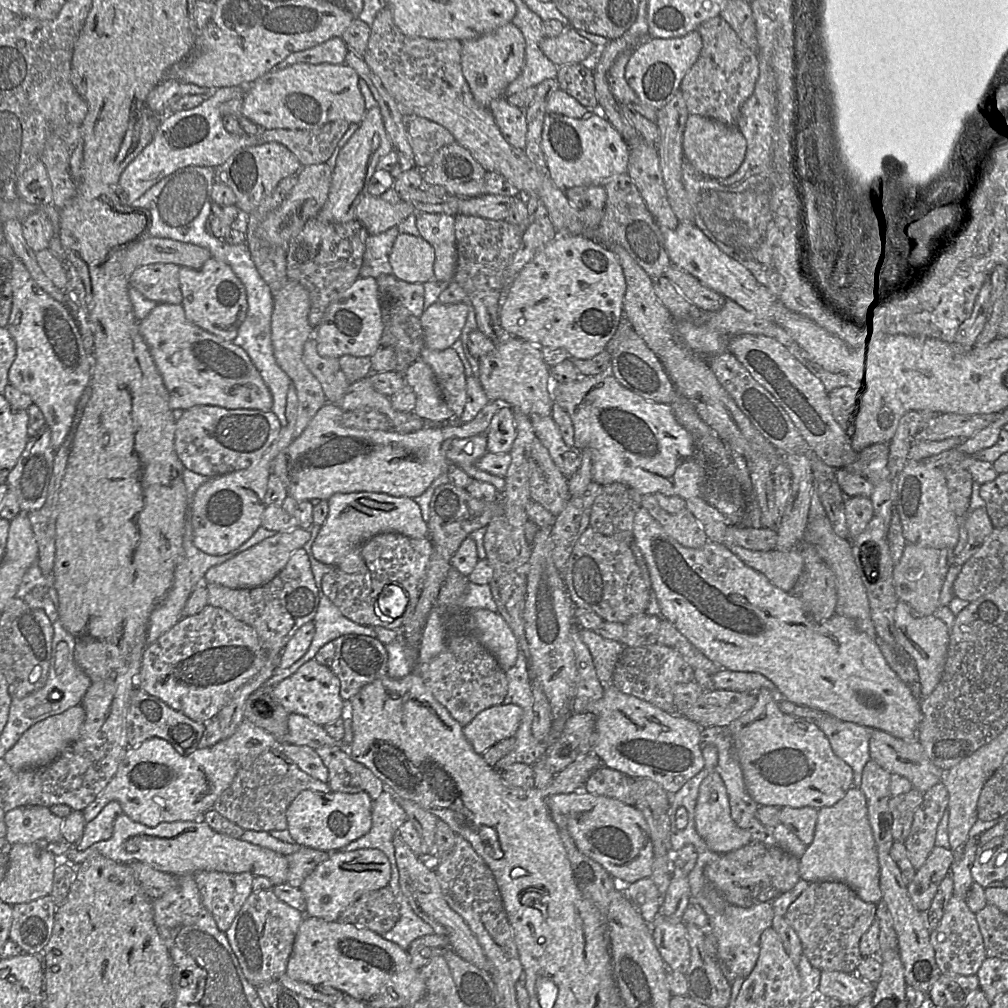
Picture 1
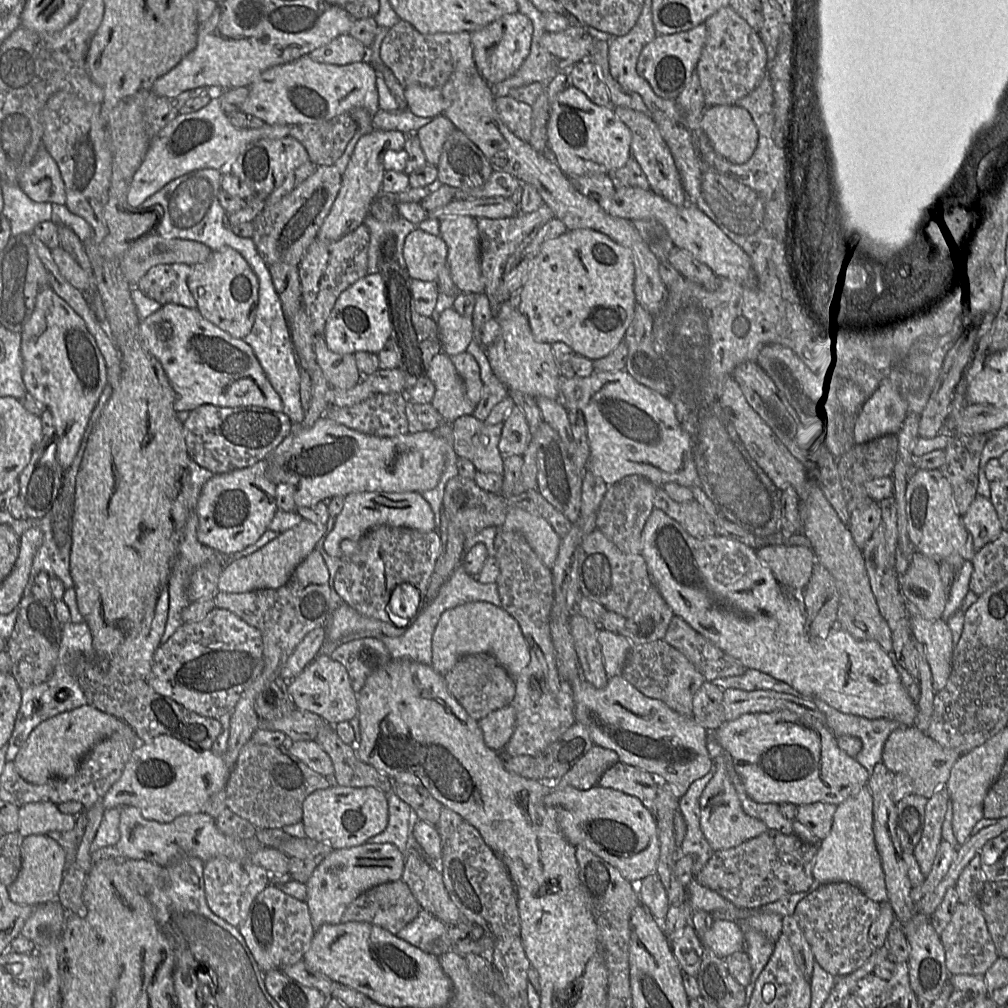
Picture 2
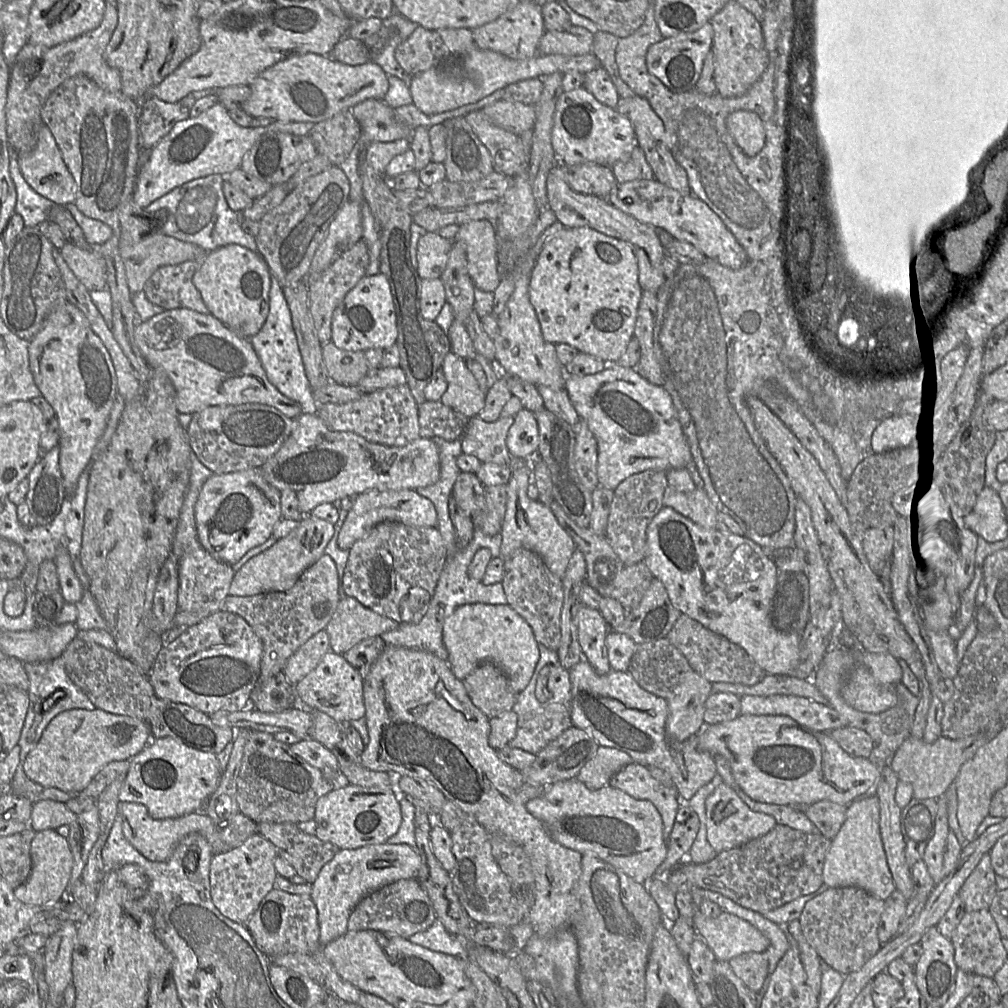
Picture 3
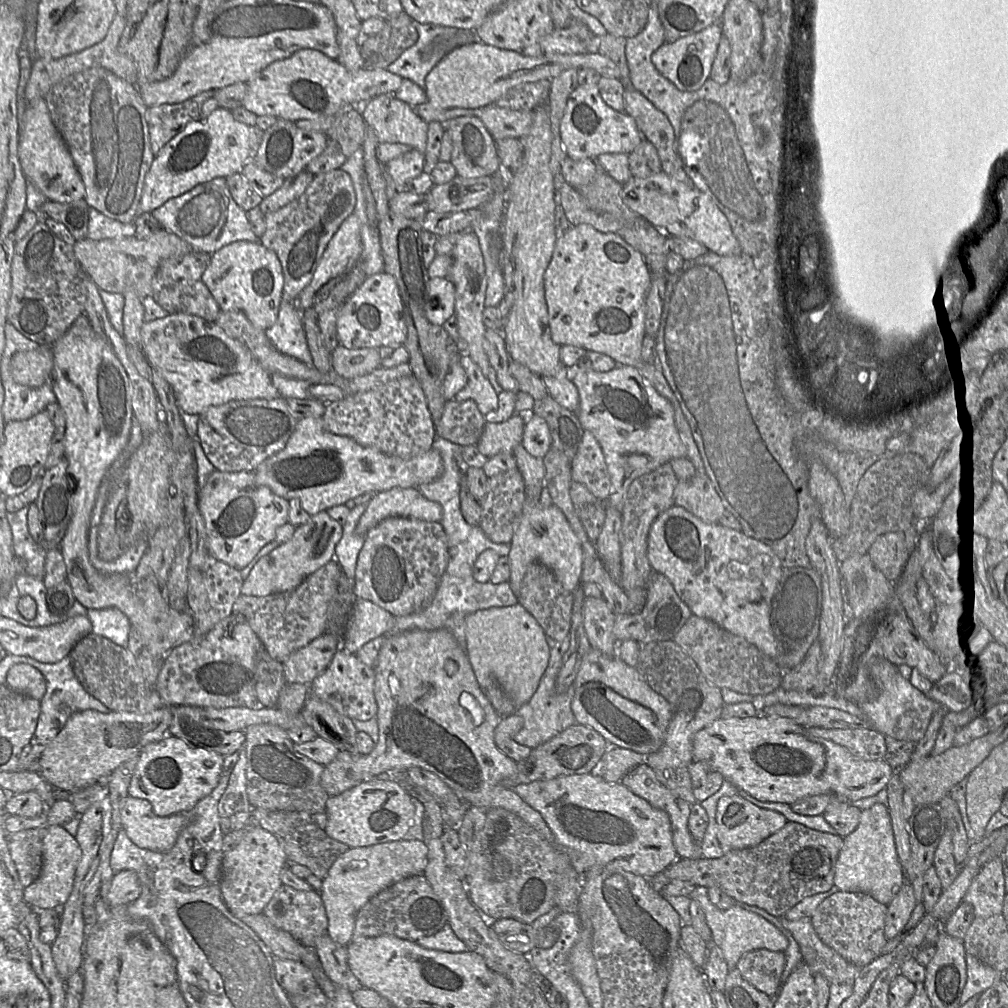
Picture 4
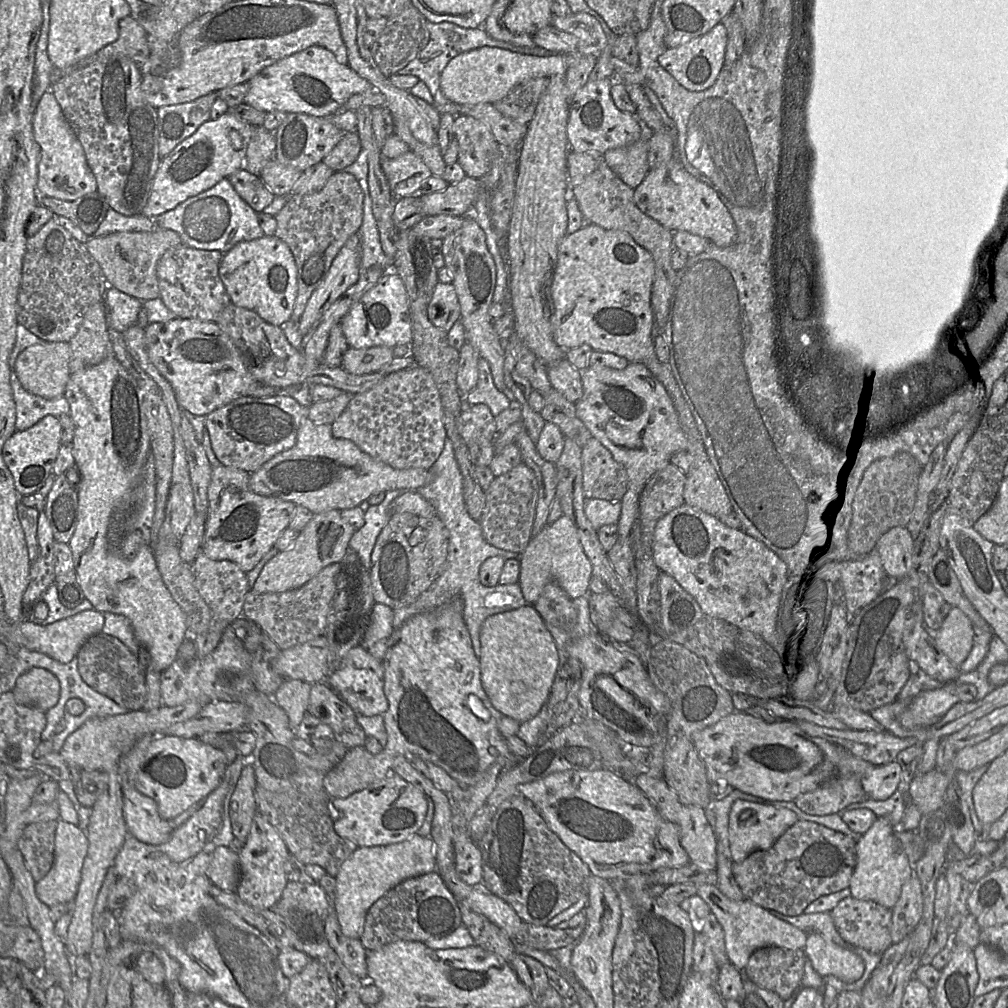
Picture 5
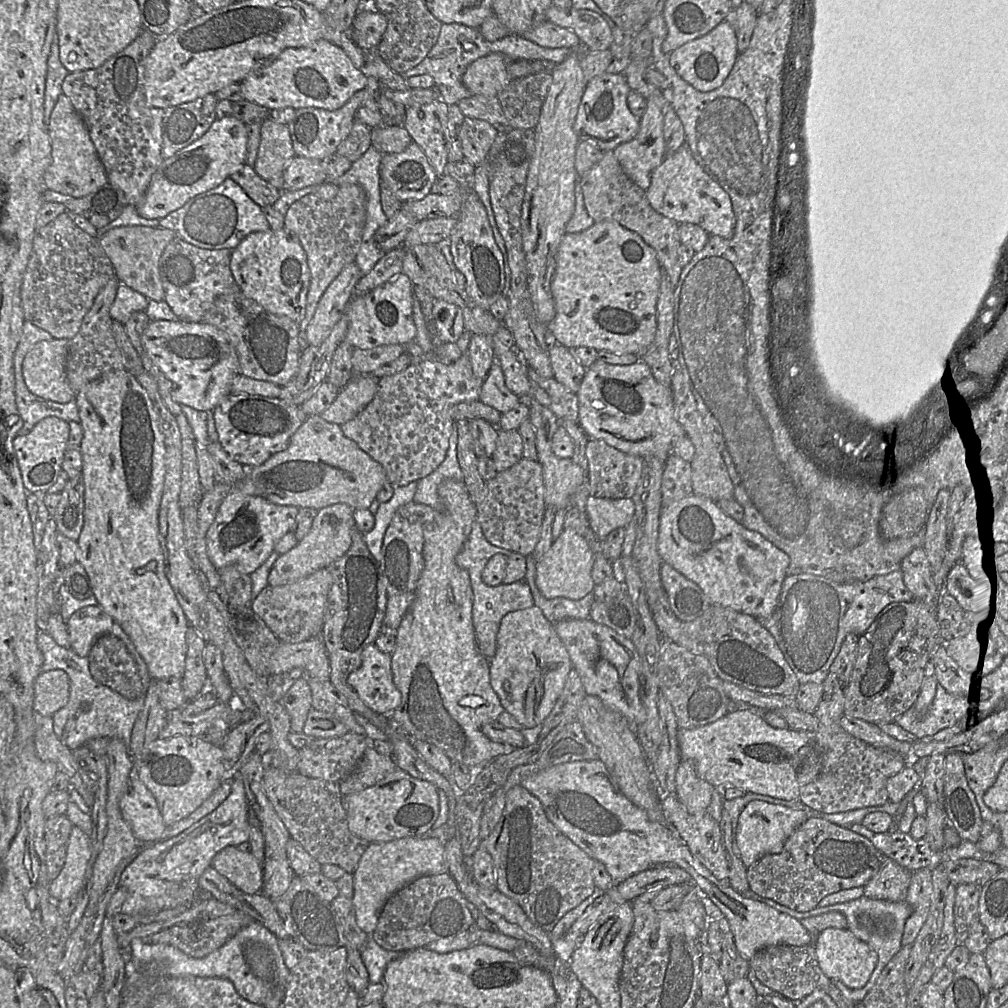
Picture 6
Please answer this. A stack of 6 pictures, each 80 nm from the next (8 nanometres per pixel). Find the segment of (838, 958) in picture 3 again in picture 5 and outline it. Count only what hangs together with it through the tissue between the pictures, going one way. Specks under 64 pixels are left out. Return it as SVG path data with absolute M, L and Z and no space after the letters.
M849 896L841 900L830 911L834 926L842 940L855 948L869 953L883 954L891 945L892 910L870 900L860 900Z

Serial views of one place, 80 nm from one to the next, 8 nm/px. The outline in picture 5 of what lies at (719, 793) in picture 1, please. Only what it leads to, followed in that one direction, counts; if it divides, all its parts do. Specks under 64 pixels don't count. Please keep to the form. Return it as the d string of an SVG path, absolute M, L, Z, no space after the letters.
M738 799L731 806L729 814L728 839L734 863L744 861L751 853L767 850L791 826L799 821L795 812L787 808L764 805Z

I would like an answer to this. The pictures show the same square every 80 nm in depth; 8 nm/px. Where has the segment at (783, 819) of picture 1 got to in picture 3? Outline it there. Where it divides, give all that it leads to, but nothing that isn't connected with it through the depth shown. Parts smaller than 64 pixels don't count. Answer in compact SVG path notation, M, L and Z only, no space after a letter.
M822 800L806 807L803 813L822 836L833 839L846 819L846 809L846 805Z

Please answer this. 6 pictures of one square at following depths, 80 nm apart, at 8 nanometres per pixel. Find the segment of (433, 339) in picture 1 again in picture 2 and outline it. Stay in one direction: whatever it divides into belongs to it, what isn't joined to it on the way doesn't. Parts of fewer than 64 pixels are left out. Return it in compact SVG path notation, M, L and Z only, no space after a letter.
M453 308L444 310L436 319L442 343L441 353L454 356L467 351L468 346L473 341L472 319L460 315Z

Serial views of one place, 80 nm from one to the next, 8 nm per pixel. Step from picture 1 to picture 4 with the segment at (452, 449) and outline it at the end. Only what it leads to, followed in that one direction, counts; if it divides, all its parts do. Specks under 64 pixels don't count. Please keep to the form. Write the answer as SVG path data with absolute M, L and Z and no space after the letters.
M518 413L504 422L487 422L476 443L477 449L487 458L502 452L513 453L515 447L522 441L524 424Z

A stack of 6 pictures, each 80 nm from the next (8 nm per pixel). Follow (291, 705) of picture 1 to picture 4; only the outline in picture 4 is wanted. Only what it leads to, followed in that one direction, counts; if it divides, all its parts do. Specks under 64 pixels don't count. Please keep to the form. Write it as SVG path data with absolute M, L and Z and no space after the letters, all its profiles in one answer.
M338 649L328 667L310 684L310 693L352 720L369 720L377 714L374 695L374 667L364 664L354 653Z

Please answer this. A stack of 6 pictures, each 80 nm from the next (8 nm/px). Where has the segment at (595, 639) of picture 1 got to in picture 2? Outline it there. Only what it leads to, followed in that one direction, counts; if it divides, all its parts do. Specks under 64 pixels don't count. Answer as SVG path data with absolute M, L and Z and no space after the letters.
M599 629L597 639L601 645L604 668L608 679L621 675L627 654L633 647L630 640L620 633L603 629Z

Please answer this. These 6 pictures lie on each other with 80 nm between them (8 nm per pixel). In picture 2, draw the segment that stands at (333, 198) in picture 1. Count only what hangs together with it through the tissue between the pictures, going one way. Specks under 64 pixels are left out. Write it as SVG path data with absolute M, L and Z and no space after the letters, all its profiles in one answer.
M373 129L358 140L342 174L339 193L321 226L317 238L331 241L339 240L363 223L368 215L371 202L375 197L382 194L382 180L386 171L383 166L385 154L389 151L404 150L407 139L408 135L401 131Z

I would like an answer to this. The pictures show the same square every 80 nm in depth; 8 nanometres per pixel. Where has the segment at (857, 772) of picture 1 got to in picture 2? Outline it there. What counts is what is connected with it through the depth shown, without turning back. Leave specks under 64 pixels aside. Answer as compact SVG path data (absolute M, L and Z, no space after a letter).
M814 700L825 715L825 726L835 738L843 735L855 736L862 741L861 751L854 757L869 774L881 763L884 744L889 735L902 726L886 718L868 719L842 713L823 701Z

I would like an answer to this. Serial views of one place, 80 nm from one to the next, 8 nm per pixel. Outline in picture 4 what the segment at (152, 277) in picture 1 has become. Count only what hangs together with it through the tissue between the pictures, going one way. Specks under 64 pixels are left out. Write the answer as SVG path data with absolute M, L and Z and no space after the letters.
M193 250L180 257L163 260L155 274L152 297L168 313L186 313L199 316L207 321L215 321L221 312L220 307L207 286L202 275L208 267L211 254Z

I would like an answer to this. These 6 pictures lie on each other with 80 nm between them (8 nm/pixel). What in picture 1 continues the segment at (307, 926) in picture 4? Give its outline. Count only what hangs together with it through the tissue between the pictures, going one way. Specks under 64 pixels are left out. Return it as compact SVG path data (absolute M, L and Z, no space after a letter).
M272 890L253 892L225 932L245 978L255 987L285 973L298 928L305 914L279 900Z

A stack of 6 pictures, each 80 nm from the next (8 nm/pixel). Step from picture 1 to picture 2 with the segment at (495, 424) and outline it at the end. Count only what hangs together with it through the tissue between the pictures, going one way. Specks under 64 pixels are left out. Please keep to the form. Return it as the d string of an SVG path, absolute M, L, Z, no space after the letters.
M514 406L505 419L498 444L500 453L504 456L523 455L527 449L532 434L522 410Z

